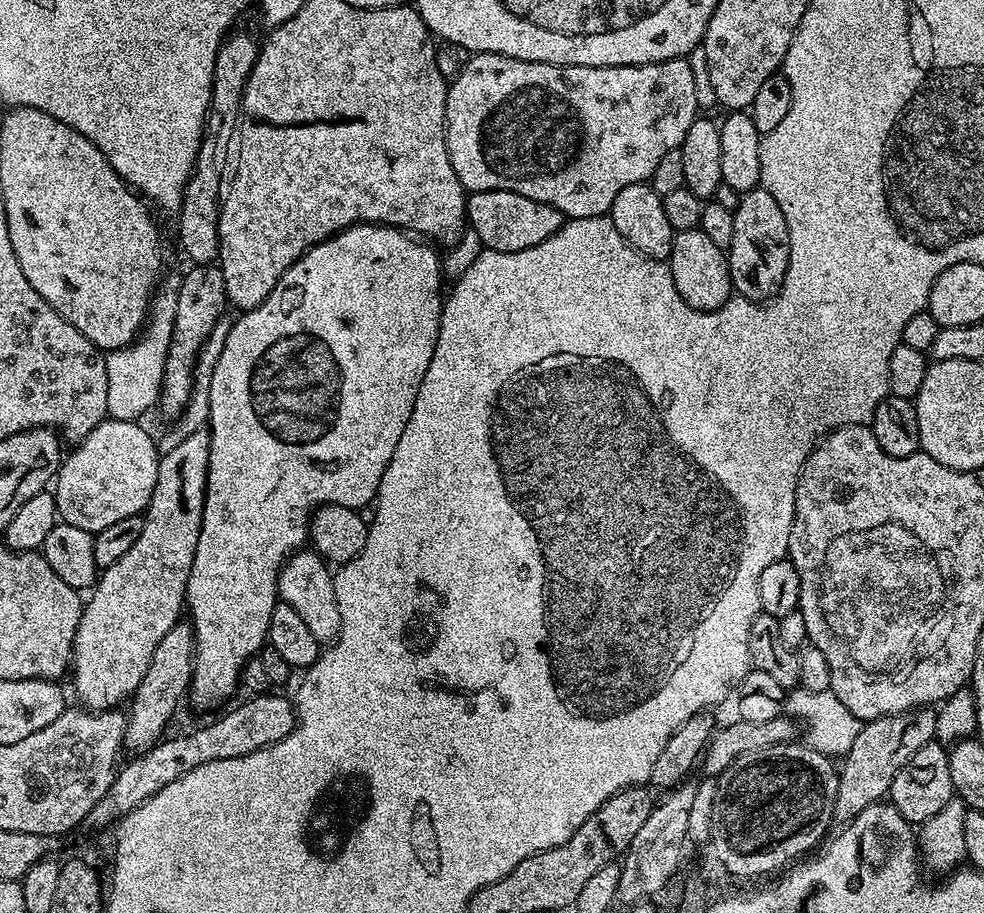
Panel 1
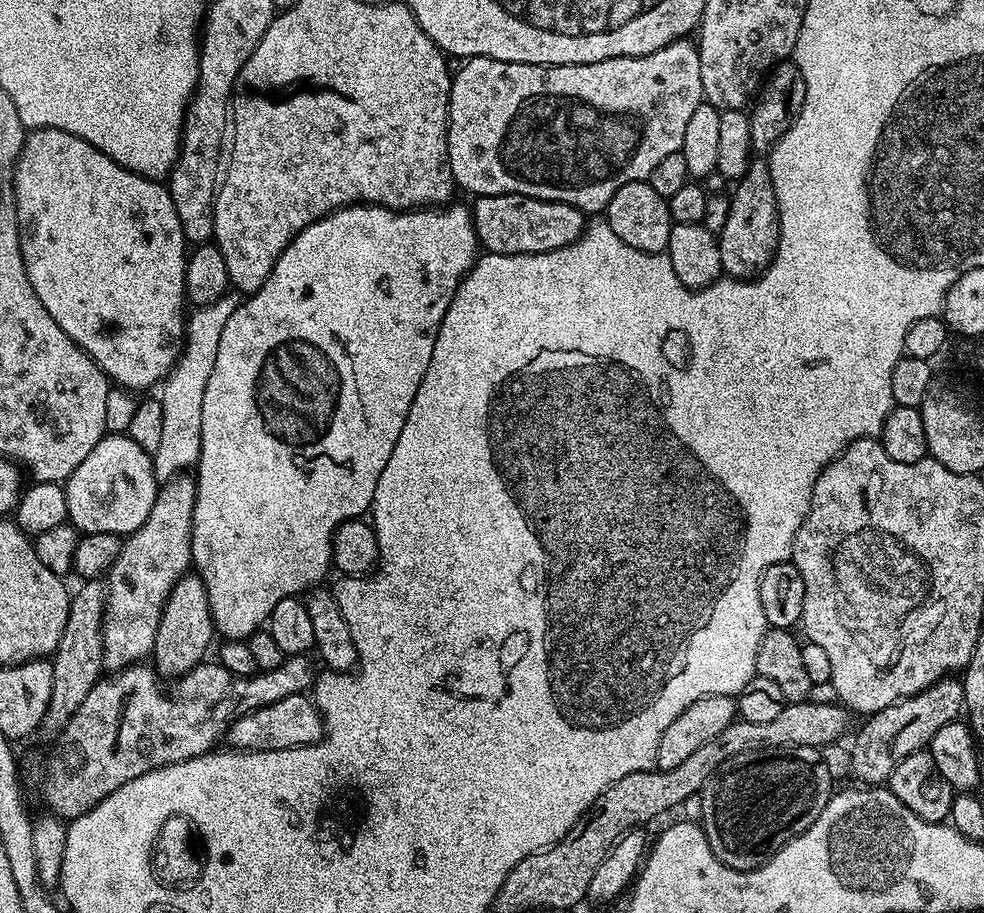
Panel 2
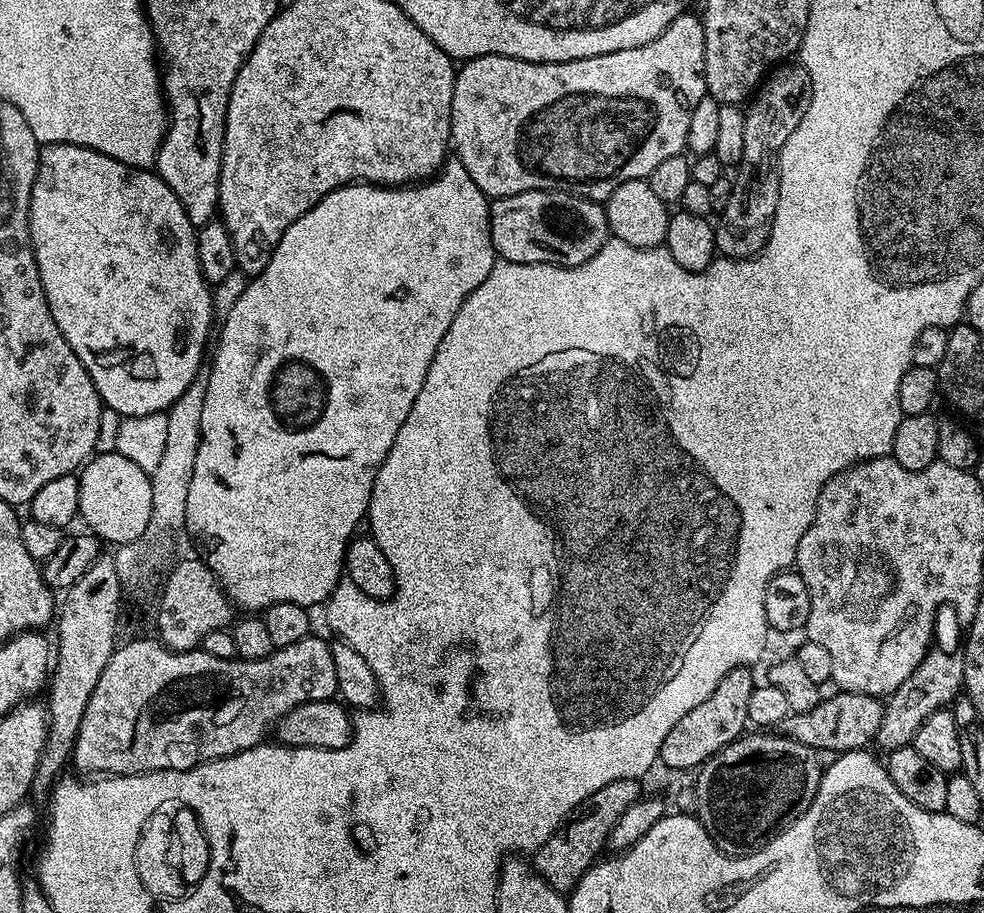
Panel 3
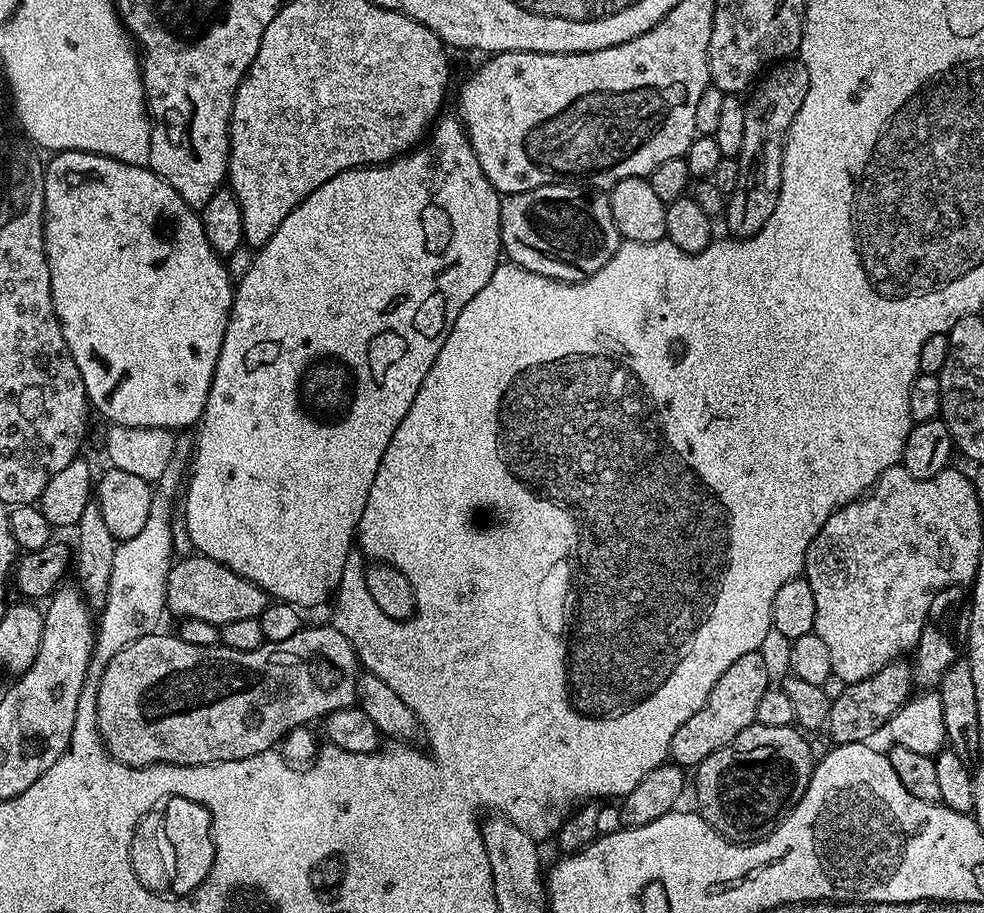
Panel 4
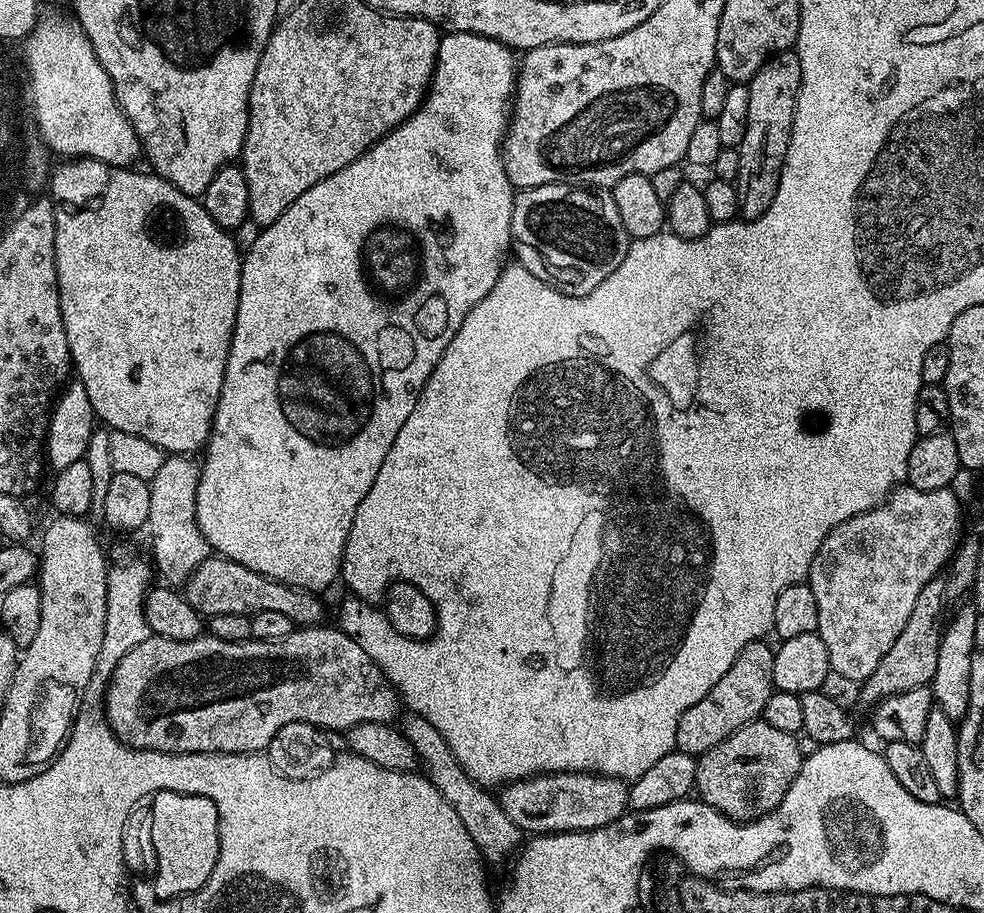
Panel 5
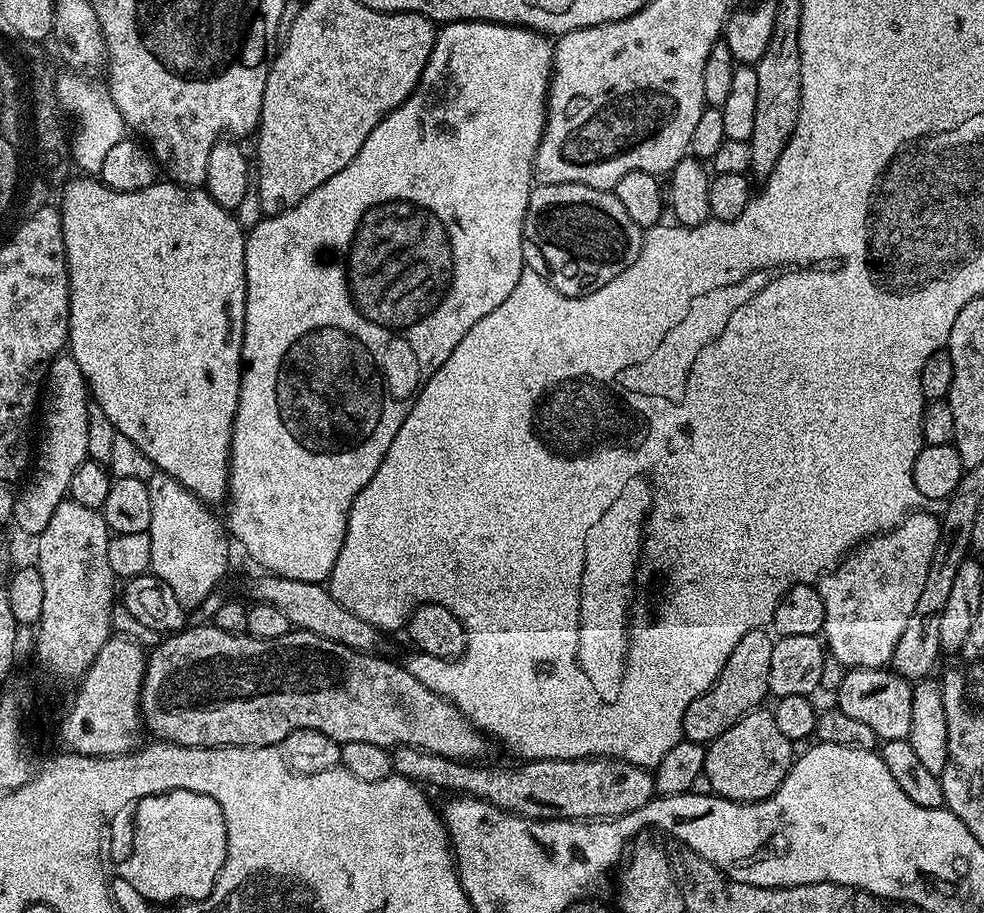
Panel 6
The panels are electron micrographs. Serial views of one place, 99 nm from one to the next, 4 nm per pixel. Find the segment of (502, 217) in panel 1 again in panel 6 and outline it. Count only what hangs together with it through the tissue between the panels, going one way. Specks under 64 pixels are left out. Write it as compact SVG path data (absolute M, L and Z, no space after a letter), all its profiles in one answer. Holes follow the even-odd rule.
M542 184L533 187L530 202L526 206L526 218L522 226L522 254L524 255L525 265L531 271L537 272L554 290L558 290L563 296L585 296L602 286L606 286L606 282L610 282L610 278L618 278L618 274L622 274L622 270L626 270L626 266L635 262L640 253L641 239L642 229L631 220L630 214L626 214L622 202L618 202L615 191L591 188L585 184Z

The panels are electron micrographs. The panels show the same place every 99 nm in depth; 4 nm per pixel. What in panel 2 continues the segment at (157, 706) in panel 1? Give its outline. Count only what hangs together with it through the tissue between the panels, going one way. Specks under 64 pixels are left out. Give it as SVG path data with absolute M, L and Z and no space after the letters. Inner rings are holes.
M185 574L174 582L158 622L158 634L154 638L151 663L157 673L164 678L185 676L191 668L205 663L208 647L214 637L214 625L210 614L210 602L206 598L204 584L199 575Z

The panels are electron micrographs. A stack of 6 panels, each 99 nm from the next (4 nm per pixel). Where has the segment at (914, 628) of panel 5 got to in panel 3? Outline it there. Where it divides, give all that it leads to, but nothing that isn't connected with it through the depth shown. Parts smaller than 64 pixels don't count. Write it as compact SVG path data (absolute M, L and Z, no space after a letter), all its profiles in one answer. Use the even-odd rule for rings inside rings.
M841 690L834 698L821 700L814 710L791 713L779 724L778 732L781 736L802 742L807 748L831 749L838 753L858 752L875 741L878 726L882 726L884 706L885 701L881 697Z

